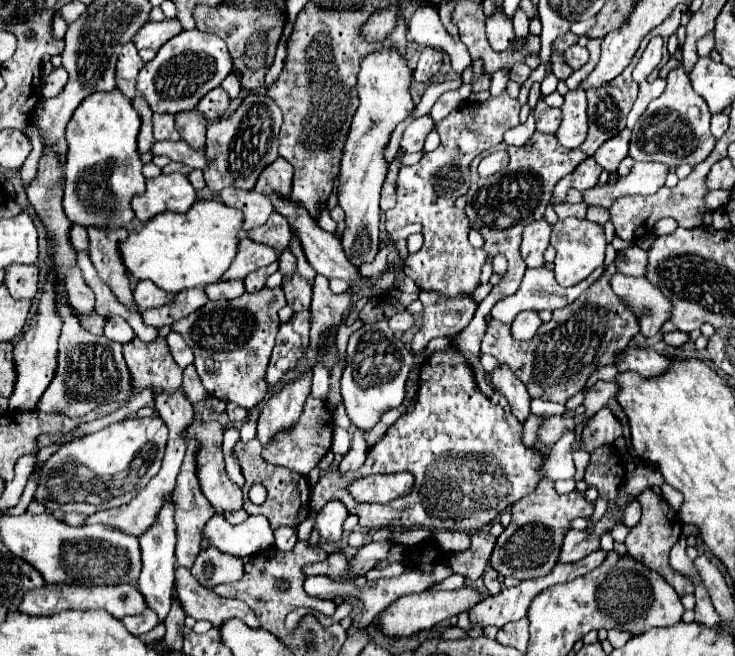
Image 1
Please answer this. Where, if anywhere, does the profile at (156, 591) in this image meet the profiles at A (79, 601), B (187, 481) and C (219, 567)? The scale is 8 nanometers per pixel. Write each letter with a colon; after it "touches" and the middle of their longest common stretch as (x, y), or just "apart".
A: touches (141, 594)
B: touches (175, 532)
C: apart

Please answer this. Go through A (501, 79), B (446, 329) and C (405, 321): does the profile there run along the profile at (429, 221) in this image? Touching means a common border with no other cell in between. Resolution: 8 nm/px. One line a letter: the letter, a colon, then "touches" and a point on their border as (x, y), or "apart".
A: touches (497, 96)
B: touches (444, 296)
C: apart

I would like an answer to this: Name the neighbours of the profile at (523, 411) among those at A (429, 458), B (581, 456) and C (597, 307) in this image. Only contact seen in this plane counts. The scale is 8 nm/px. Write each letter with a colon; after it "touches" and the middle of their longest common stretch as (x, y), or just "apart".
A: touches (516, 418)
B: apart
C: touches (517, 377)

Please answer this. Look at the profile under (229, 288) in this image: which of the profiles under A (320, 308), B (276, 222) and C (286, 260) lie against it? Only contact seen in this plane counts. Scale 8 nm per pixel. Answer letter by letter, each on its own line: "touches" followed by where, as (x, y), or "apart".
A: apart
B: apart
C: apart

